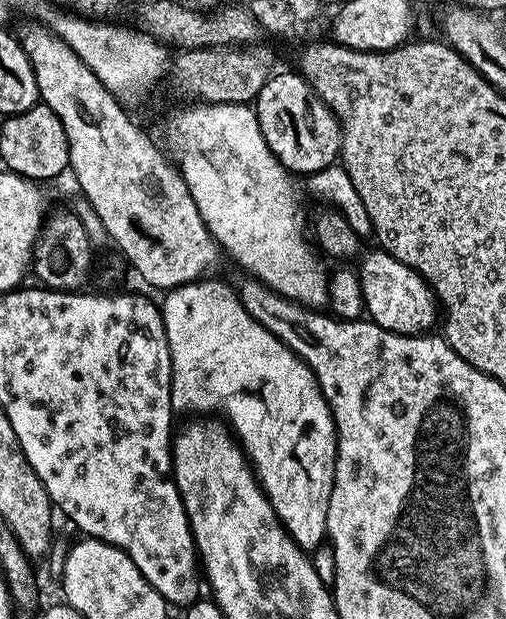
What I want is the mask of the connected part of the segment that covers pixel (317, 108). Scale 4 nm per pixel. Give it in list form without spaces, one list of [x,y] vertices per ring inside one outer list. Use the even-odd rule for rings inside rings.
[[[297,71],[277,72],[262,83],[262,89],[258,91],[252,104],[254,111],[258,113],[258,125],[264,142],[287,173],[313,174],[331,167],[339,159],[342,150],[342,127],[338,124],[333,110],[314,93],[314,88]]]

